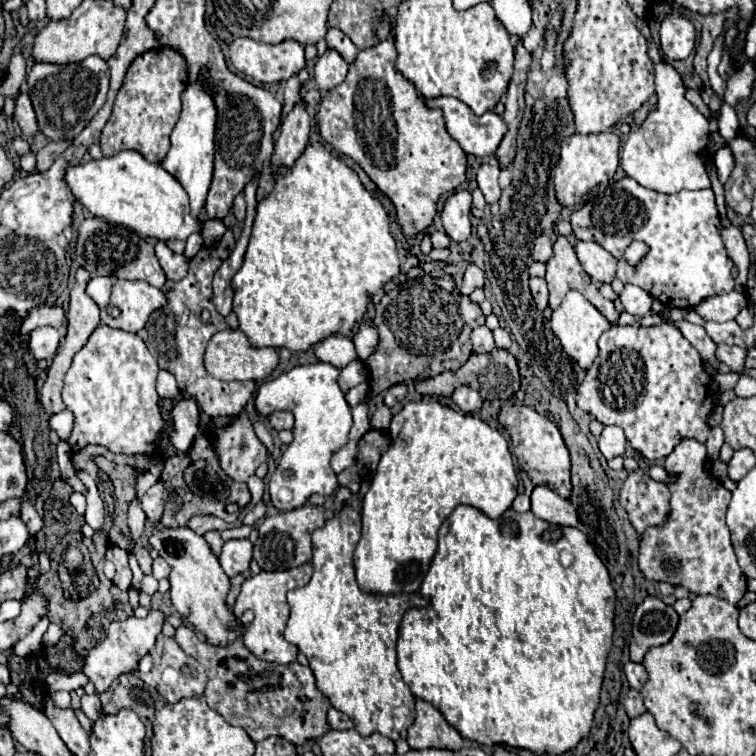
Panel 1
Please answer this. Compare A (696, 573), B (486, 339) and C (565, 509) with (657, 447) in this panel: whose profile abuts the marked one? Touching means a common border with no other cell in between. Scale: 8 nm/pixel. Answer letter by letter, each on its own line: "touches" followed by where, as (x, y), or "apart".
A: touches (686, 439)
B: apart
C: apart

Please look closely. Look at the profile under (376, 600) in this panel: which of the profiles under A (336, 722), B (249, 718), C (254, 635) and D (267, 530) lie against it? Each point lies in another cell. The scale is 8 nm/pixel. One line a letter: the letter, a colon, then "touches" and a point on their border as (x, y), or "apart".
A: touches (346, 714)
B: touches (318, 687)
C: touches (288, 608)
D: touches (310, 540)

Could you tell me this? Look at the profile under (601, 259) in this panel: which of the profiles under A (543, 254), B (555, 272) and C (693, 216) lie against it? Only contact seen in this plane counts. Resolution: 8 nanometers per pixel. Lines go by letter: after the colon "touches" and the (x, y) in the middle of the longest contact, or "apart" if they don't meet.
A: apart
B: touches (583, 267)
C: touches (606, 250)

